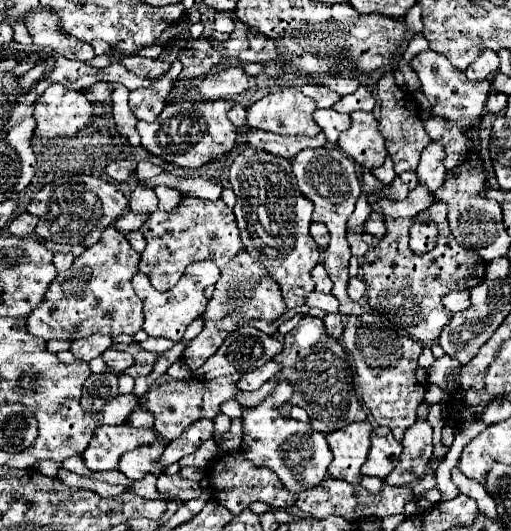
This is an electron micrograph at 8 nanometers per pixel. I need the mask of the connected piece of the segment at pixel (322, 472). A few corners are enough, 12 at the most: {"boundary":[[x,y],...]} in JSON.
{"boundary":[[282,381],[244,409],[242,453],[291,493],[328,475],[332,451],[310,423],[284,419]]}

